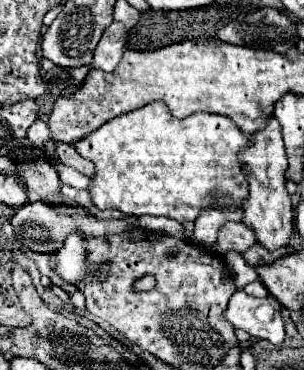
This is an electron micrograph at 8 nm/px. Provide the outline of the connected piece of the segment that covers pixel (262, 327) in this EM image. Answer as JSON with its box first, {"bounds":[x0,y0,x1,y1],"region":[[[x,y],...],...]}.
{"bounds":[225,290,285,344],"region":[[[237,290],[229,300],[225,318],[233,328],[241,328],[253,338],[263,338],[273,344],[281,344],[285,338],[281,304],[271,296],[256,298]]]}

